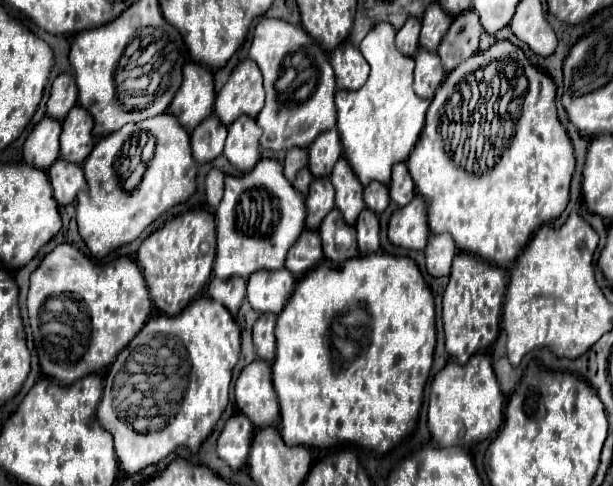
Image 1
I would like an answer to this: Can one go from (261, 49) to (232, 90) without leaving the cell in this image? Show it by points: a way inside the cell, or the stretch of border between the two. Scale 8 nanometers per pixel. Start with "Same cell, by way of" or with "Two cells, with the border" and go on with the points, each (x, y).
Two cells, with the border (247, 57), (258, 64), (258, 68), (262, 71), (263, 85), (266, 91), (264, 107), (256, 119)

